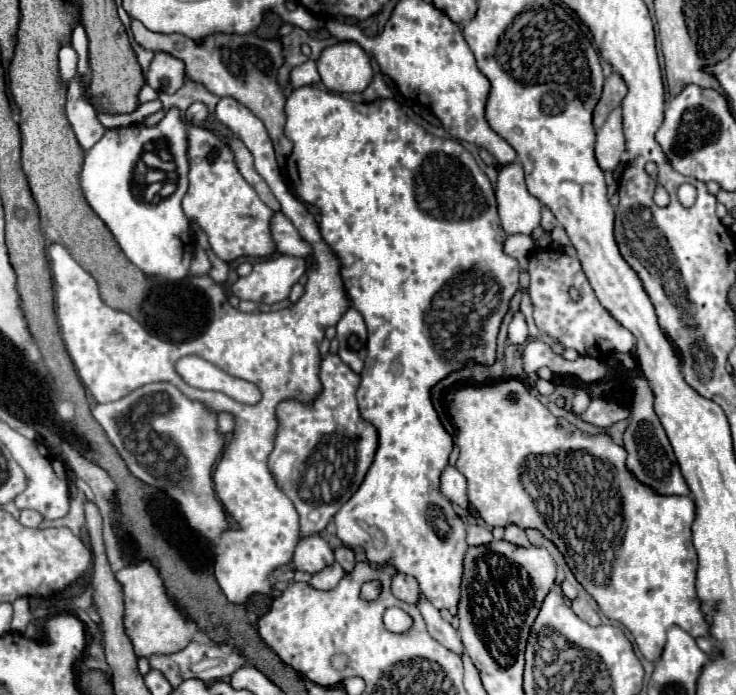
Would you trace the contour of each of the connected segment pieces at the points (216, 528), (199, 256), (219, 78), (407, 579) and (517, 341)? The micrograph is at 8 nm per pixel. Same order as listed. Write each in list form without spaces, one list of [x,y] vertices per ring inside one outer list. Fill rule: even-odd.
[[[150,383],[120,401],[94,405],[92,417],[102,425],[130,473],[178,501],[190,527],[200,537],[214,541],[228,529],[226,511],[216,499],[212,483],[212,465],[224,447],[224,437],[216,431],[212,411],[202,403],[184,399],[172,383]]]
[[[198,249],[198,251],[194,253],[192,263],[190,263],[190,273],[192,273],[192,275],[206,275],[208,271],[210,271],[208,255],[206,255],[202,249]]]
[[[132,21],[132,35],[134,41],[148,49],[148,51],[162,51],[168,53],[186,65],[186,77],[202,83],[210,93],[218,97],[234,97],[238,103],[248,107],[268,129],[276,157],[280,163],[286,161],[286,157],[292,151],[292,143],[284,135],[284,123],[286,123],[286,113],[284,113],[284,103],[286,97],[278,87],[276,75],[278,69],[284,63],[284,53],[282,53],[282,43],[278,39],[260,39],[252,33],[248,35],[222,35],[214,33],[202,43],[194,43],[192,39],[184,35],[156,35],[148,31],[142,23]]]
[[[396,573],[392,577],[392,595],[406,601],[406,603],[416,603],[416,599],[420,597],[420,589],[414,577],[404,575],[404,573]]]
[[[516,311],[508,325],[508,339],[512,344],[519,346],[526,342],[526,337],[528,337],[528,327],[524,321],[524,313]]]

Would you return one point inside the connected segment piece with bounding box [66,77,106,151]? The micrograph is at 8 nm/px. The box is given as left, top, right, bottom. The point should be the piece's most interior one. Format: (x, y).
(82, 117)

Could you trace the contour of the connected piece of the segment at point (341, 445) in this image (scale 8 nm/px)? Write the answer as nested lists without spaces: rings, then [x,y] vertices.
[[[328,353],[320,359],[320,381],[322,393],[316,395],[310,403],[286,399],[276,407],[278,429],[274,437],[274,449],[268,457],[268,469],[274,475],[276,485],[286,493],[300,515],[300,537],[318,535],[326,529],[336,511],[358,491],[378,449],[378,431],[370,421],[362,419],[356,403],[360,375],[356,375],[346,363],[342,363],[338,355]]]

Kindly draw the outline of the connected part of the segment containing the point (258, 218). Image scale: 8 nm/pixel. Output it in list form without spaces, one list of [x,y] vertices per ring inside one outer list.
[[[190,127],[188,141],[190,187],[186,197],[182,199],[182,209],[186,217],[196,221],[204,229],[212,251],[226,263],[238,257],[272,255],[276,249],[270,233],[274,211],[256,195],[256,191],[240,175],[232,149],[210,129],[204,127]]]

